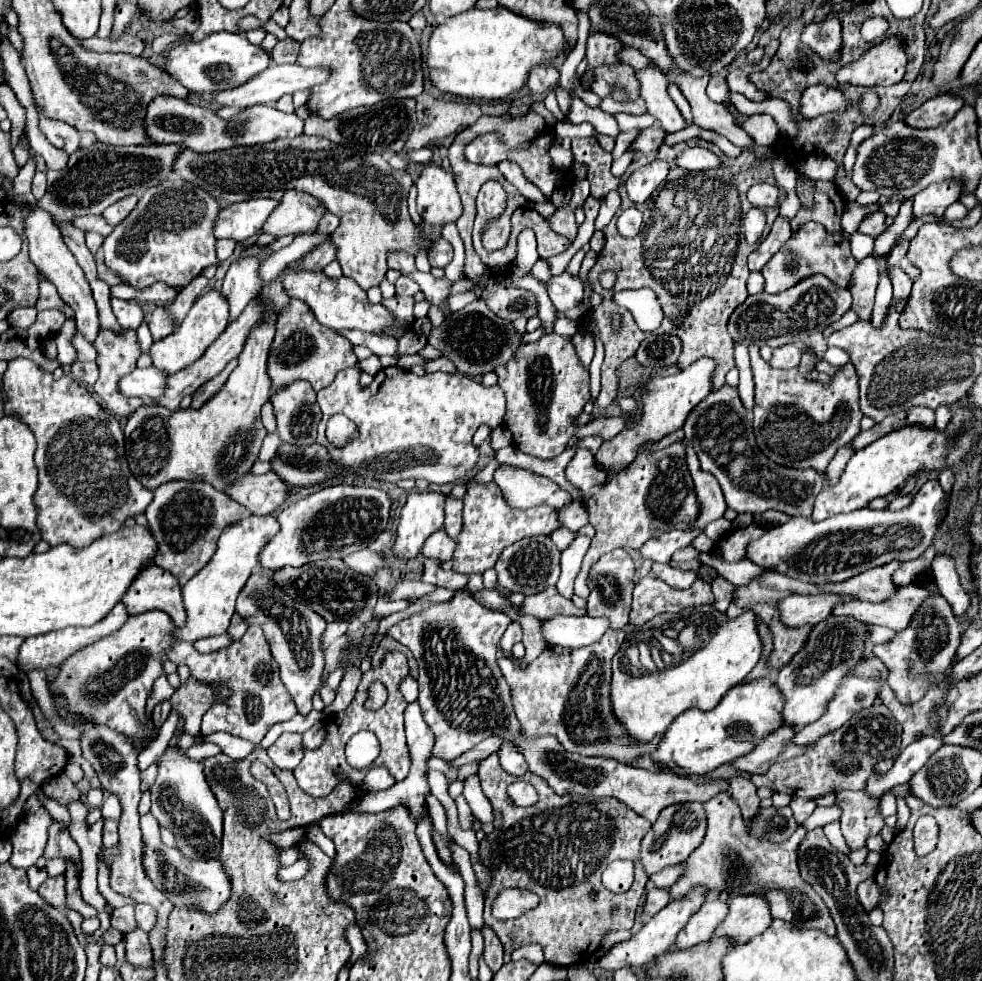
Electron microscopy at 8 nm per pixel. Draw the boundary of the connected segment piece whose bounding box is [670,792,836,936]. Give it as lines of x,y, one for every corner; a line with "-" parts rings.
728,792
704,802
704,810
708,814
706,838
686,860
682,876
670,888
670,900
684,898
696,886
702,886
708,892
728,892
732,896
758,894
768,900
772,918
782,918
800,928
820,928
828,936
834,936
836,928
828,914
828,908
812,890
812,886
804,884
798,874
796,846
806,834
804,826
798,826
788,840
776,844
768,840
758,840
748,832
746,822
740,818
740,808
736,806
736,800
732,800

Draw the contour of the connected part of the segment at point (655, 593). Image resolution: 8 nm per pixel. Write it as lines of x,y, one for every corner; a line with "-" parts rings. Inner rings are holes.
646,576
639,580
634,587
630,624
642,626
650,618
666,612
680,612
684,608
714,604
714,594
710,584
696,580
688,590
672,590
660,578

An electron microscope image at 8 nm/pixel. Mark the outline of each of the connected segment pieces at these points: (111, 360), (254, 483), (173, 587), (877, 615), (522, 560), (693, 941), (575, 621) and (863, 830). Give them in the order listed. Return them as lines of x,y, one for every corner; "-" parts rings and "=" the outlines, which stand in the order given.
100,328
98,338
94,340
94,348
96,348
96,352
98,352
96,364
98,364
98,368
100,368
100,376
98,376
96,384
94,384
94,392
106,402
106,406
108,406
114,414
118,414
118,416
130,416
130,414
134,414
134,412
142,406
142,400
140,400
140,398
124,398
124,396
116,390
116,382
118,382
124,374
128,374
128,372
132,372
132,370
136,368
136,360
138,360
138,356
142,354
140,342
138,342
138,336
136,336
136,330
124,330
124,332
120,332
120,334
116,334
116,332
108,330
108,328
=
272,472
262,476
246,474
228,486
224,494
246,506
252,514
272,514
288,500
288,484
282,484
=
156,564
144,566
122,596
128,614
142,614
146,610
166,612
176,626
184,624
184,606
180,602
180,584
172,574
=
916,584
900,586
896,594
884,602
840,602
832,608
832,616
852,616
862,624
878,624
896,630
904,630
908,626
908,618
916,612
916,606
928,598
928,590
=
532,536
524,538
500,554
496,562
498,572
498,584
510,592
522,592
526,596
532,596
536,592
546,590
548,586
554,586
560,576
560,550
548,536
=
706,900
698,912
690,916
686,926
678,932
674,946
680,950
692,948
700,942
708,942
712,938
712,930
724,920
724,914
728,912
728,902
722,900
=
552,616
542,622
542,638
550,646
582,648
600,640
608,630
606,618
576,618
576,616
=
838,792
836,804
842,808
840,826
850,850
866,846
868,836
880,834
884,818
880,814
880,798
866,792

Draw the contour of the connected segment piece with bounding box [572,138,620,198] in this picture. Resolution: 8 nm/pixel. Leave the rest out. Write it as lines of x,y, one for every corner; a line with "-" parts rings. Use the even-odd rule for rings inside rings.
576,138
572,142
574,162
584,164
588,168
590,196
604,198
608,192
618,190
618,178
612,176
612,156
602,150
602,146
592,138

